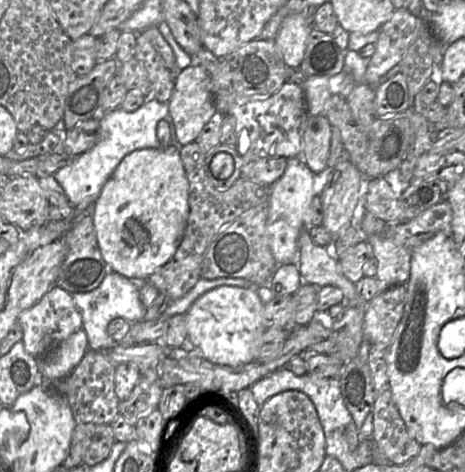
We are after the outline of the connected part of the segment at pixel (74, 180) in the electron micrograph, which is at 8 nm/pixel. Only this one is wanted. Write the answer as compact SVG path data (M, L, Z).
M149 97L140 108L133 112L127 112L119 107L109 112L100 113L96 144L90 150L74 157L71 163L53 174L63 188L69 203L74 207L91 206L126 155L138 149L162 148L157 137L157 124L162 119L165 119L169 124L171 144L180 150L183 145L177 139L168 103L162 103Z

